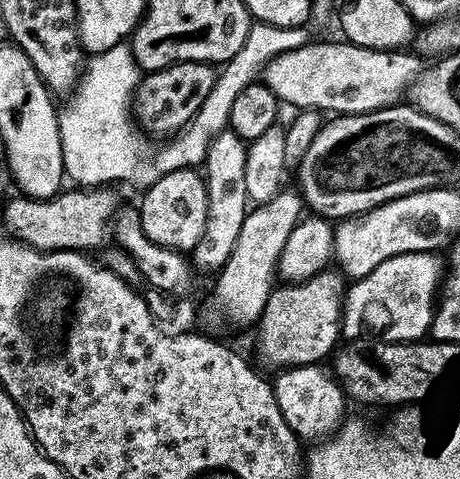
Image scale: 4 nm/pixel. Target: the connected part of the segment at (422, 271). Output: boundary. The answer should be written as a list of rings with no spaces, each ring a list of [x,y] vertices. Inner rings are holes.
[[[407,252],[394,255],[370,272],[355,279],[344,295],[341,335],[348,340],[387,330],[393,343],[422,340],[432,327],[438,291],[444,276],[443,263],[433,252]]]

